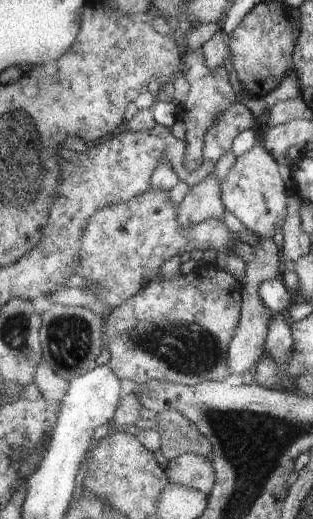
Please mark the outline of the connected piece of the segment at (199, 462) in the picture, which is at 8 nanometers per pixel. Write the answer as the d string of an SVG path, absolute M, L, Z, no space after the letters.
M187 453L170 461L166 472L170 481L181 483L210 495L216 487L217 477L211 459Z

